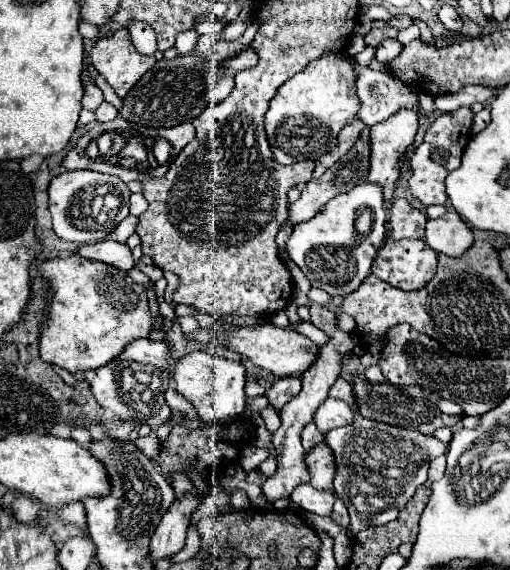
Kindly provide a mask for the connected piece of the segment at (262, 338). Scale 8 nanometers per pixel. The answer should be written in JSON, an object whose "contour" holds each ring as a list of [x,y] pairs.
{"contour":[[[211,317],[211,327],[213,327],[214,335],[206,344],[207,353],[214,353],[217,347],[231,349],[231,351],[239,353],[241,357],[249,359],[253,365],[257,365],[277,377],[301,377],[303,371],[307,371],[317,359],[317,345],[293,329],[281,329],[281,327],[275,327],[273,323],[223,325],[223,323],[219,323],[219,317]]]}

